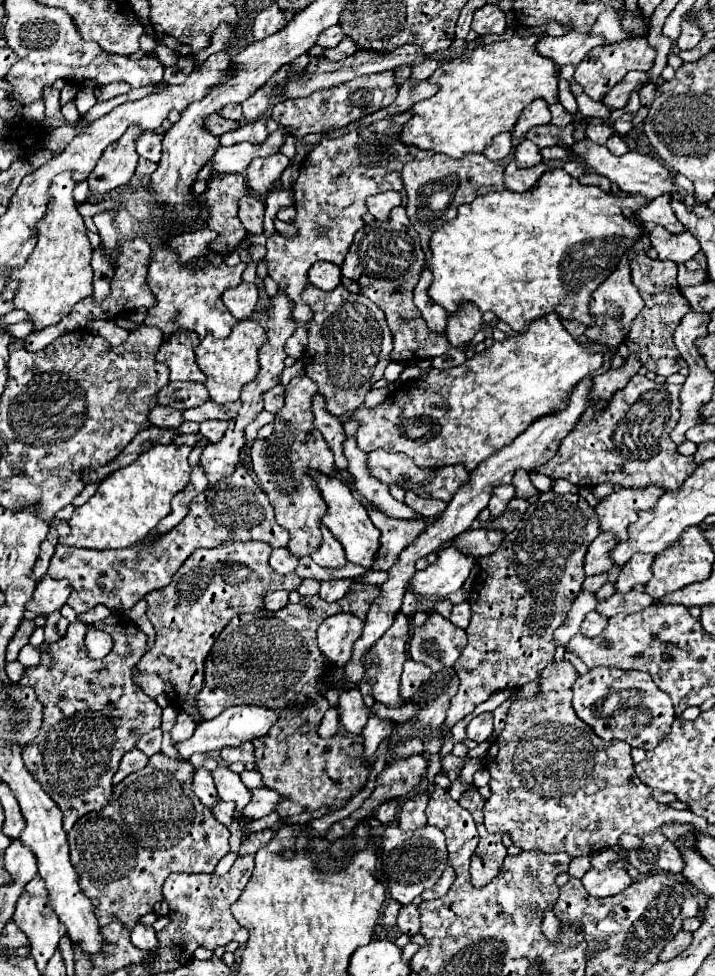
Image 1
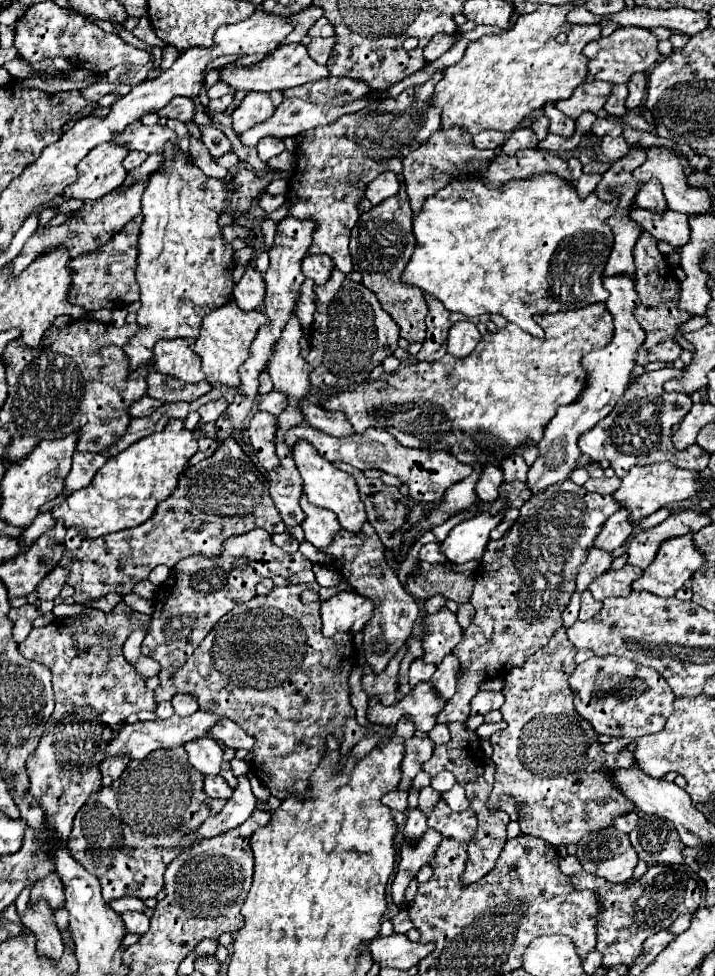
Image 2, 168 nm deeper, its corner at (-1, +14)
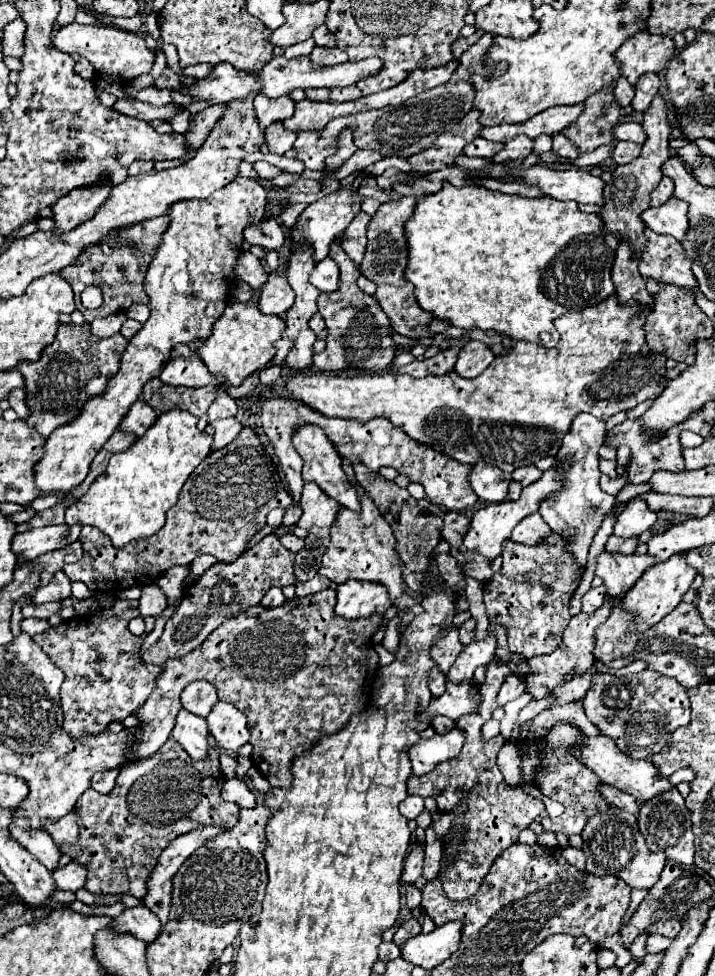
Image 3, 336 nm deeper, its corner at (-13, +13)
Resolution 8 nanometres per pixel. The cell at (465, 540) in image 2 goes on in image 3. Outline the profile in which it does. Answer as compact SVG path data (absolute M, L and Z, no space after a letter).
M553 466L553 468L549 468L549 470L543 472L543 478L541 478L541 480L537 480L535 484L523 488L519 500L505 500L505 502L499 502L499 504L487 504L485 508L477 510L475 516L473 516L471 530L469 530L467 536L465 536L465 546L467 546L469 550L477 550L479 554L483 554L483 556L487 556L487 558L499 556L501 550L503 550L503 548L501 548L503 542L511 538L511 530L513 530L525 516L537 512L537 510L539 510L539 504L541 504L543 500L547 500L551 494L555 494L555 492L563 486L563 480L565 480L565 476L559 474L557 466Z

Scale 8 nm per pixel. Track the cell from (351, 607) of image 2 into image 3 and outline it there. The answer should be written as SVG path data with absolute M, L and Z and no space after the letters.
M347 580L337 586L337 604L335 614L353 620L367 618L371 614L383 614L391 606L387 588L377 582L359 582Z

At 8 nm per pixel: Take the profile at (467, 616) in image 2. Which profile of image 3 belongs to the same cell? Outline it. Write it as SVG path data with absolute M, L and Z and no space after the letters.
M471 618L471 620L467 620L465 624L459 626L459 642L463 642L463 646L471 644L473 642L473 632L475 632L475 622Z

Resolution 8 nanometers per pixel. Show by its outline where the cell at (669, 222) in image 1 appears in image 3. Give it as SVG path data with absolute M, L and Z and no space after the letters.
M661 178L661 182L659 182L659 186L651 192L651 206L661 206L661 204L665 204L669 198L673 196L673 182L671 182L671 178Z

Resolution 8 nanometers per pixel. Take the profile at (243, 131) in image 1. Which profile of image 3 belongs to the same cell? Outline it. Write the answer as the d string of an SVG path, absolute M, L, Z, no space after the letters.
M259 94L255 98L255 114L259 118L259 126L265 130L275 120L291 118L295 110L295 102L291 96L279 96L279 98L267 98L265 94Z

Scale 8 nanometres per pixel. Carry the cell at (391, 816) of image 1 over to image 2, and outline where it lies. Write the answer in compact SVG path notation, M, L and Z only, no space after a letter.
M391 791L381 799L383 805L387 805L389 809L397 809L397 811L407 811L407 791Z

